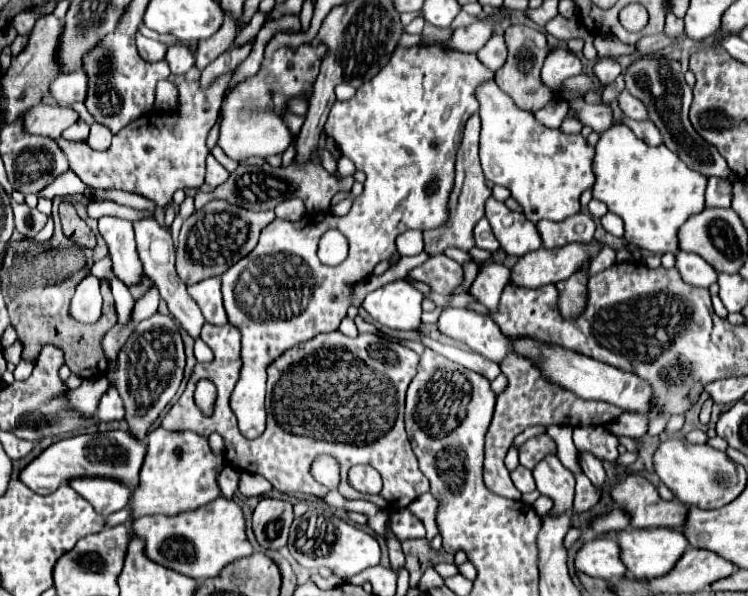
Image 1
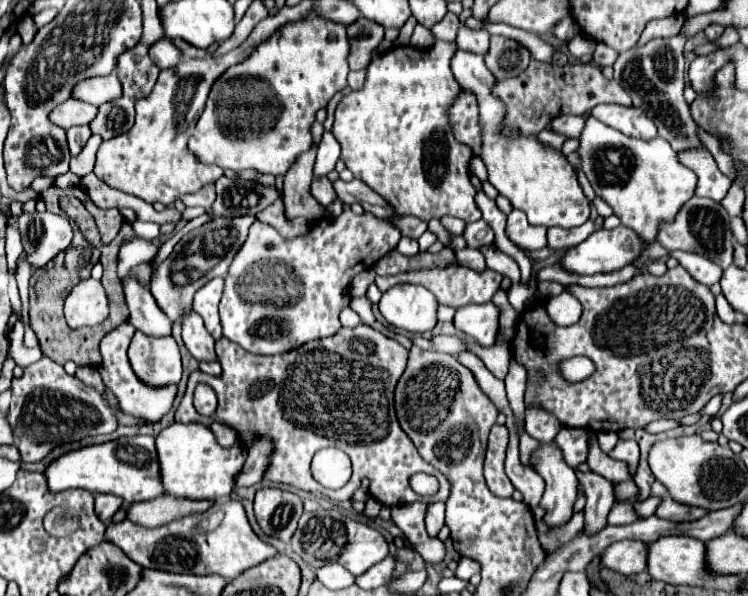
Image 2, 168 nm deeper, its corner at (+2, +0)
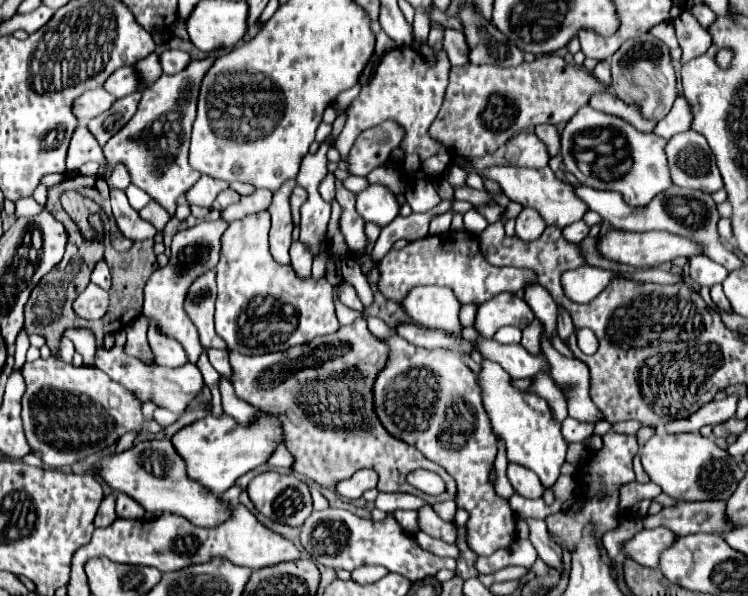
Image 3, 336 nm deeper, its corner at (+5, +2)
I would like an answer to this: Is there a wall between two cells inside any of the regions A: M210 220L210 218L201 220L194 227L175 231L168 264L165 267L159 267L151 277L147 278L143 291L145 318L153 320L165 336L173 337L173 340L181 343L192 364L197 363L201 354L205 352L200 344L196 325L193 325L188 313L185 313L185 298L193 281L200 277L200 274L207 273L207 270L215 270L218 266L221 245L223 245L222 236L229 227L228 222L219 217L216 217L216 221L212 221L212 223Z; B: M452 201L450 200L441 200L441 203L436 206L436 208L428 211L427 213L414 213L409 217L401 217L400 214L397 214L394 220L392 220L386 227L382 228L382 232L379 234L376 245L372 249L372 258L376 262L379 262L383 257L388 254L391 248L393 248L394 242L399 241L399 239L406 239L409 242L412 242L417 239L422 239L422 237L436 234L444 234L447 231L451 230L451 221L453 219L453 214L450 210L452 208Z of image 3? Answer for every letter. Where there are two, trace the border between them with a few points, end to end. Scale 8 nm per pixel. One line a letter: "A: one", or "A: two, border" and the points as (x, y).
A: one
B: two, border (449, 211), (435, 215), (429, 221), (429, 233)

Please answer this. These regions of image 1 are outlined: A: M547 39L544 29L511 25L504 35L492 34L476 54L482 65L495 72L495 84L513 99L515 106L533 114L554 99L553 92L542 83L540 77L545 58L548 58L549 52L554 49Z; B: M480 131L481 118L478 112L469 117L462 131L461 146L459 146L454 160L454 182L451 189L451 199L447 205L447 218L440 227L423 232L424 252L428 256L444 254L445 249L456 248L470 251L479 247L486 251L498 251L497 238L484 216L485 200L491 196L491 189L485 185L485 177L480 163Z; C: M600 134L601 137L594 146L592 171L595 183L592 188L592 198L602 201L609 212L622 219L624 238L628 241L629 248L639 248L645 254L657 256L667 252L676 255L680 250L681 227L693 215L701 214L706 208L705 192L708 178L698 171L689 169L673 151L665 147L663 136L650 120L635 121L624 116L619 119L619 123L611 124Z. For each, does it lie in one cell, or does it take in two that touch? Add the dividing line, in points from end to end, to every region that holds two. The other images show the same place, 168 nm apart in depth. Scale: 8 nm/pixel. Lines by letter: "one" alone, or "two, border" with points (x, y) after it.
A: two, border (504, 35), (507, 55), (504, 64), (495, 72)
B: two, border (483, 215), (473, 228), (473, 239), (476, 245)
C: two, border (619, 123), (625, 124), (636, 136), (650, 146), (663, 145)

